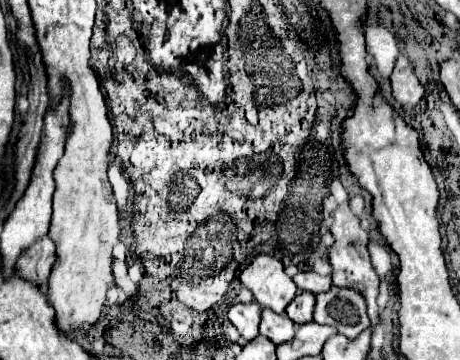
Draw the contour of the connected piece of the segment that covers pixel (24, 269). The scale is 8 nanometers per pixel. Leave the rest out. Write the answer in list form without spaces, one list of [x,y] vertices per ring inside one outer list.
[[[44,235],[38,241],[34,241],[16,261],[16,273],[28,281],[34,281],[42,287],[46,283],[52,265],[56,261],[56,247],[54,241]]]

